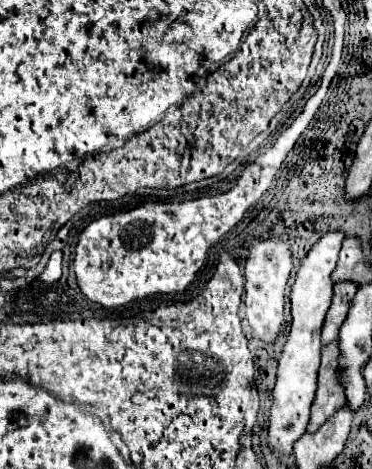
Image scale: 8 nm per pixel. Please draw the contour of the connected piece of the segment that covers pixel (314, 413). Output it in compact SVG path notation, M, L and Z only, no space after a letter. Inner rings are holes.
M337 341L327 345L321 355L321 367L319 367L319 383L317 383L317 397L311 407L311 419L307 425L307 433L319 431L321 423L325 423L329 417L333 417L343 405L345 395L337 381Z

